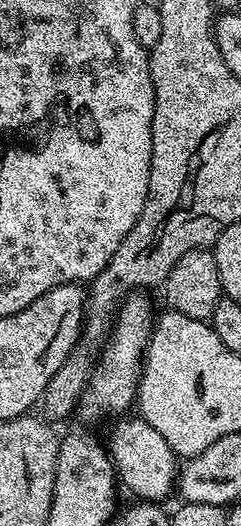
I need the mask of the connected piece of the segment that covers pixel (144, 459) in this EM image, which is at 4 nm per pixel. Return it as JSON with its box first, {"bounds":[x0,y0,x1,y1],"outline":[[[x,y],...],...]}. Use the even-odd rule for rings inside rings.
{"bounds":[108,418,180,502],"outline":[[[118,418],[113,421],[108,451],[114,461],[114,471],[121,487],[126,488],[142,502],[162,502],[169,492],[173,493],[180,471],[179,457],[175,456],[172,446],[160,438],[157,430],[152,430],[148,422],[141,418]]]}

